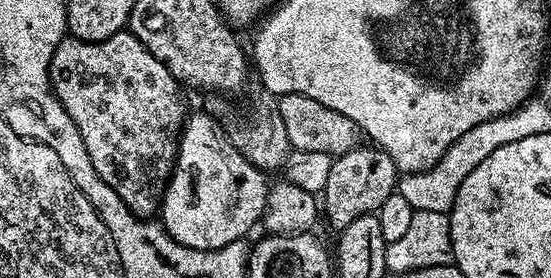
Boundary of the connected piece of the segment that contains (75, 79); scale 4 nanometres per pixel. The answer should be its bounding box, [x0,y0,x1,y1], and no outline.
[51,29,189,217]

